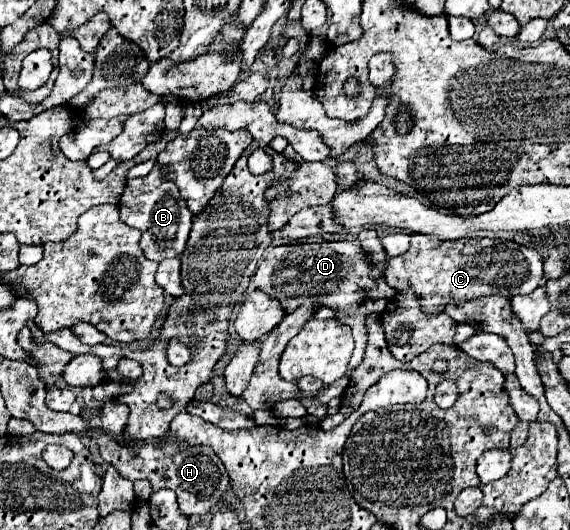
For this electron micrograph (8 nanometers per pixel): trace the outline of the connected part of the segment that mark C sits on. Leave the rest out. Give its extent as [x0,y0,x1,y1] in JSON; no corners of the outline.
[385,234,545,312]

